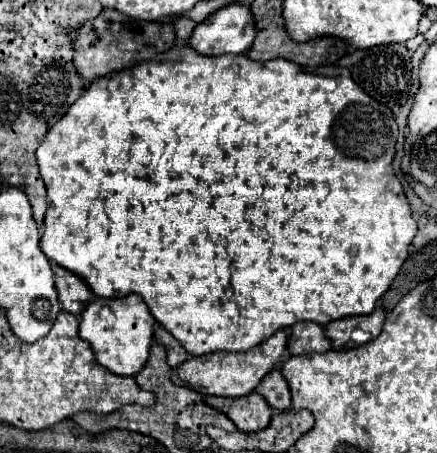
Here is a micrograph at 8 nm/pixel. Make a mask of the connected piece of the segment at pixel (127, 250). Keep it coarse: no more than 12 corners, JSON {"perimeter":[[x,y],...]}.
{"perimeter":[[171,48],[35,152],[189,356],[367,316],[417,222],[343,68]]}

